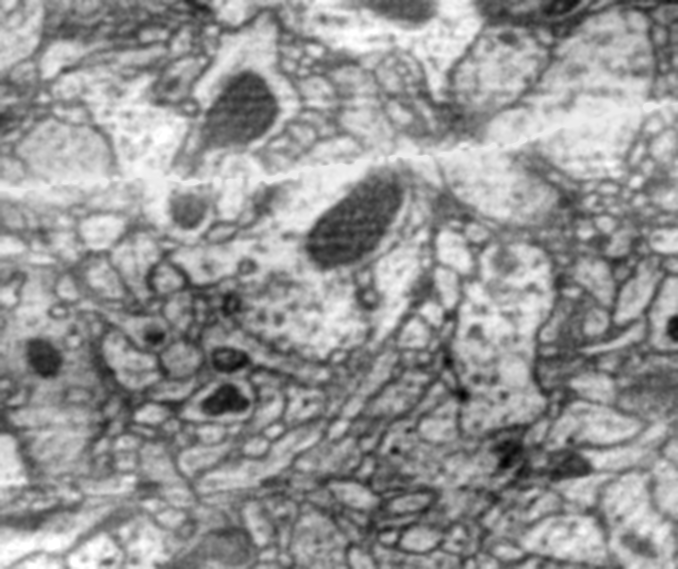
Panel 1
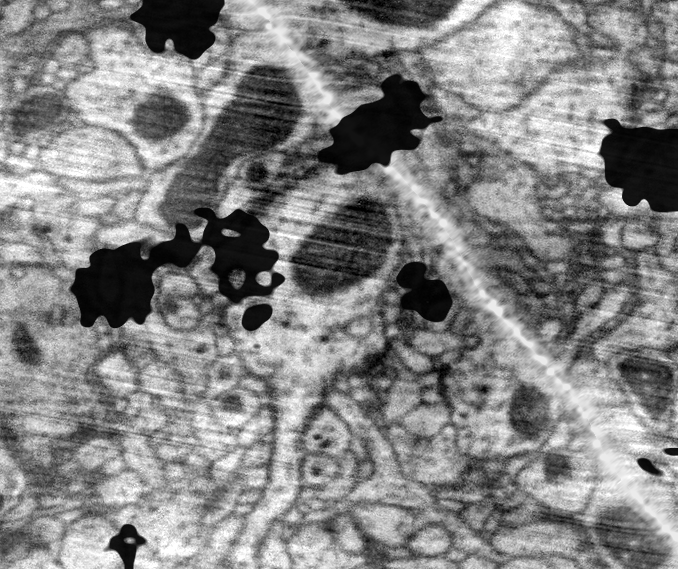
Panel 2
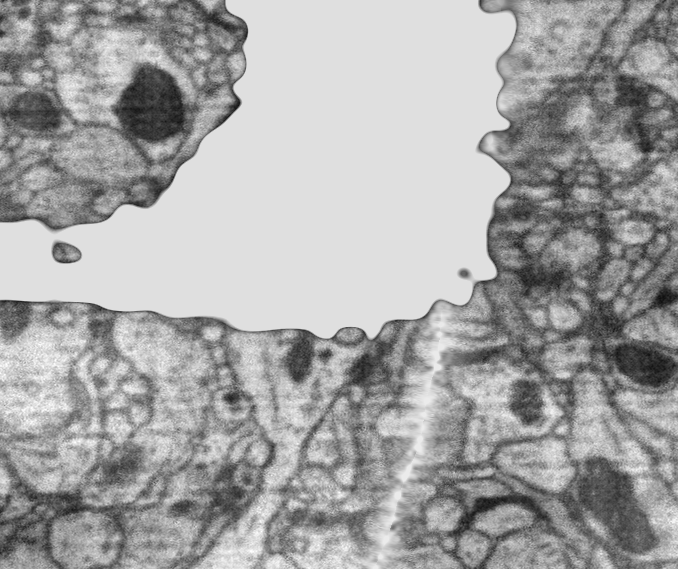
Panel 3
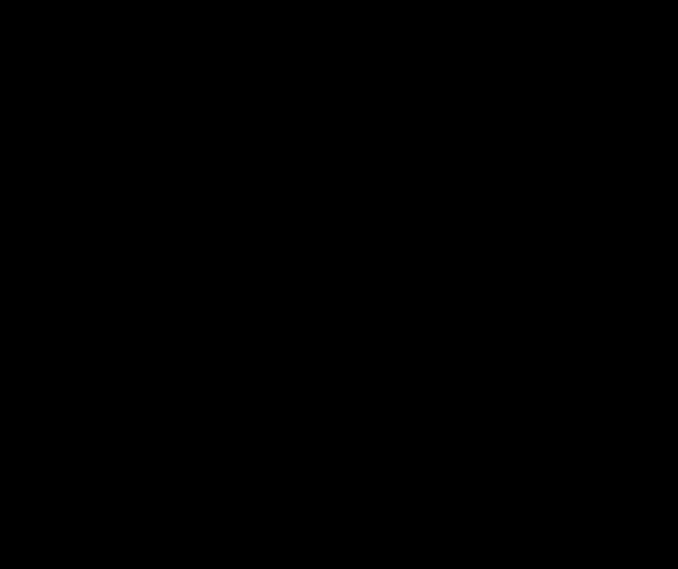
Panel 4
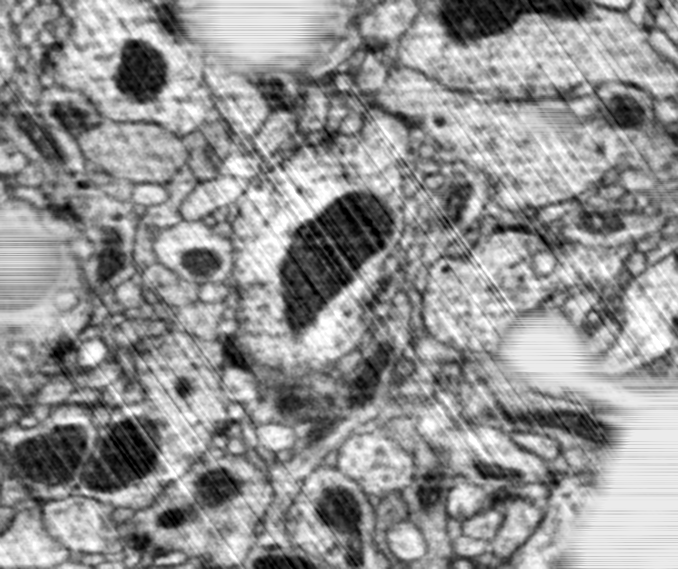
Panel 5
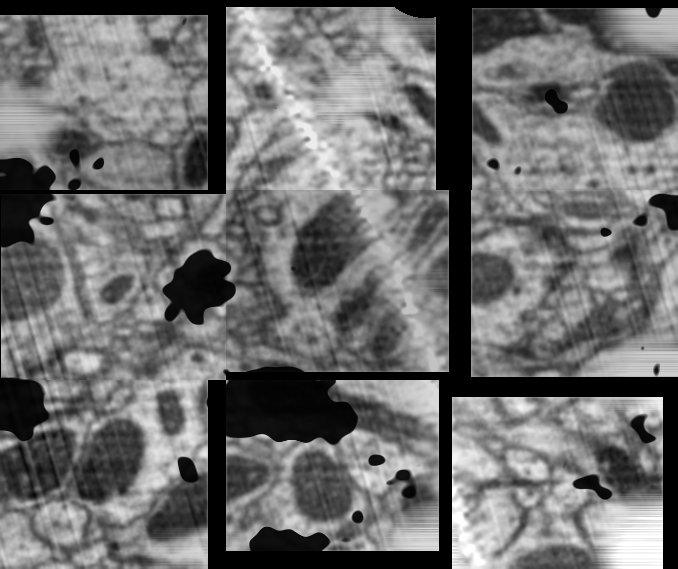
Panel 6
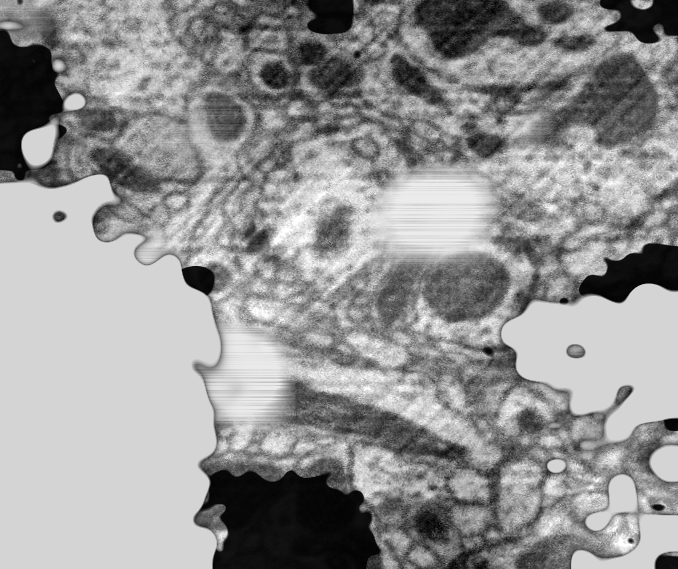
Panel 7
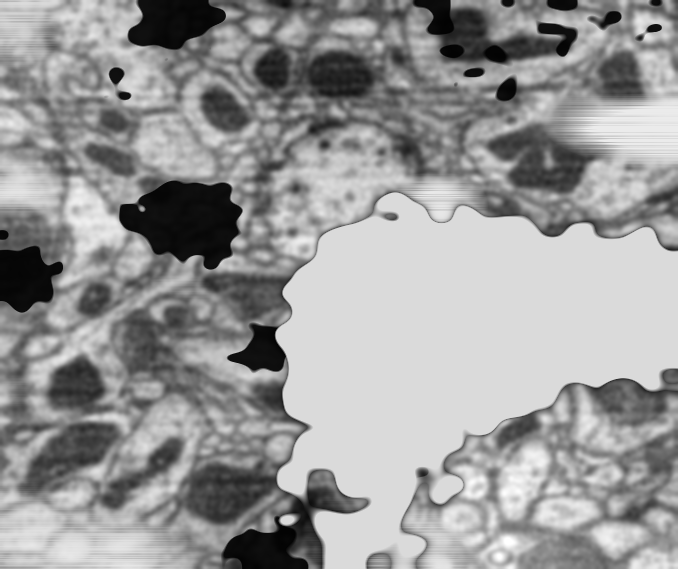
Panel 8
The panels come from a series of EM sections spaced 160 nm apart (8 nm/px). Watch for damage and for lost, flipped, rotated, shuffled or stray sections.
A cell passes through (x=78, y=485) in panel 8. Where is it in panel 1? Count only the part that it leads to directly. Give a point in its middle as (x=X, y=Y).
(x=100, y=555)

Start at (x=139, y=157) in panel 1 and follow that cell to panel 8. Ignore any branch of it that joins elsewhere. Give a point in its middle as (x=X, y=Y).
(x=118, y=15)

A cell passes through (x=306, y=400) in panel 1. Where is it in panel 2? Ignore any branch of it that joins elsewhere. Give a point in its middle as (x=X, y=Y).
(x=327, y=435)

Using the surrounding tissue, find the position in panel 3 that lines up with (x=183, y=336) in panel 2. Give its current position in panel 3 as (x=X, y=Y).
(x=175, y=337)

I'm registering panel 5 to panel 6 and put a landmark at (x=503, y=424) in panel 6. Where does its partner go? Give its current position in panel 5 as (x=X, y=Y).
(x=522, y=414)

